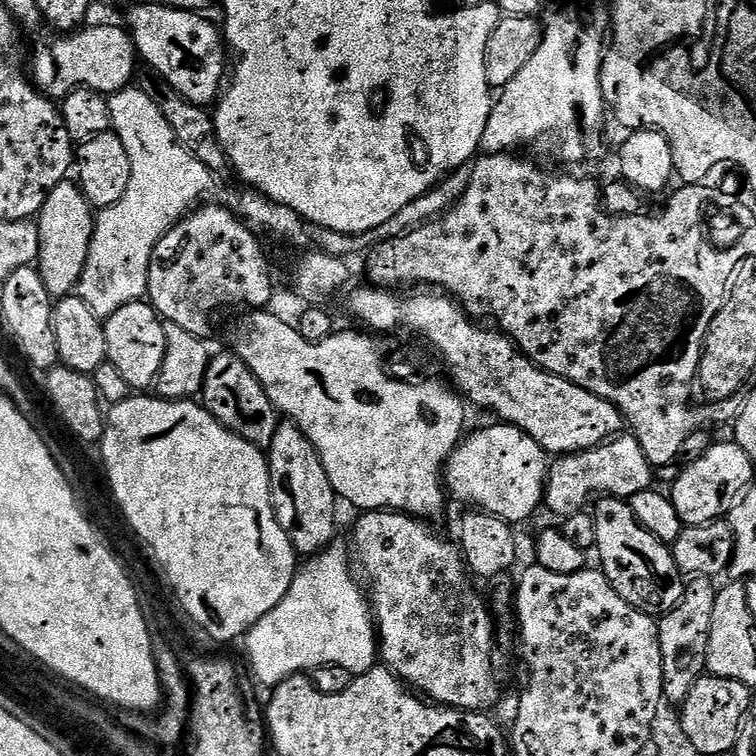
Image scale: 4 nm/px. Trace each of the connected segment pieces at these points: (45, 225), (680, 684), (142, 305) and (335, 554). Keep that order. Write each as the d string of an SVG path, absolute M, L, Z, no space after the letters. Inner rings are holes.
M79 183L59 184L46 198L38 217L40 228L40 254L38 267L46 290L59 298L69 295L79 285L86 258L90 254L90 242L96 229L94 209L89 204Z
M693 576L684 585L684 593L678 602L664 616L659 617L660 645L662 646L662 686L664 698L675 706L683 704L686 694L694 688L700 676L705 675L708 666L708 643L710 622L714 614L717 585L707 576Z
M135 300L122 310L114 310L104 321L106 330L106 350L108 363L118 366L122 378L130 382L134 390L148 390L155 385L158 370L162 370L162 362L166 358L165 321L161 320L151 303Z
M336 542L325 548L323 552L305 559L292 579L290 590L286 590L286 598L282 598L282 602L278 602L273 612L266 614L266 618L259 620L249 630L246 637L248 664L252 667L258 683L275 686L286 678L311 673L327 664L342 666L350 670L353 677L366 674L371 668L377 667L378 633L372 615L372 606L365 589L361 585L359 588L355 578L352 577L353 565L350 563L350 552L345 545L344 548L340 542Z

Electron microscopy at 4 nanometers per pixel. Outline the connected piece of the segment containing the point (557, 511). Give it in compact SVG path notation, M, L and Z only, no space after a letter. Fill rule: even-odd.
M621 434L588 452L573 452L559 457L548 469L544 504L554 515L567 518L581 511L587 505L584 503L588 499L591 501L597 494L617 498L631 498L634 494L642 494L647 488L653 487L652 475L652 463L646 458L635 435Z

